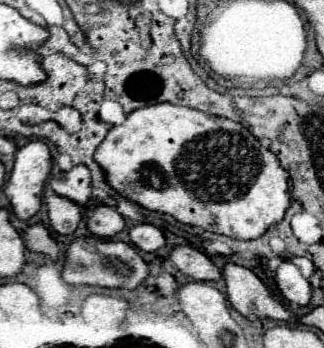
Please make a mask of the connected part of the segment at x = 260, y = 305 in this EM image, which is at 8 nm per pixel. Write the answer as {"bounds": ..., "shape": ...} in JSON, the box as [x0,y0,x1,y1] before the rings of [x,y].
{"bounds":[224,263,294,321],"shape":[[[228,263],[224,267],[224,281],[230,305],[248,319],[268,317],[274,321],[294,321],[294,315],[278,301],[274,301],[266,285],[246,267]]]}

